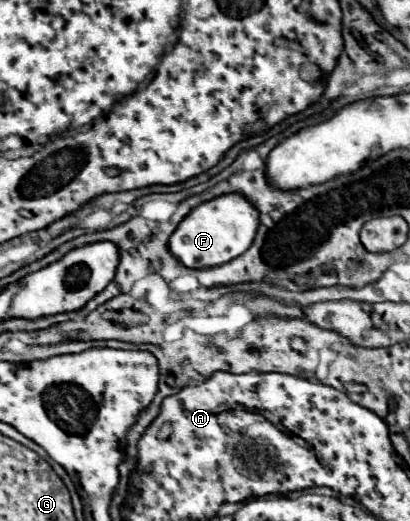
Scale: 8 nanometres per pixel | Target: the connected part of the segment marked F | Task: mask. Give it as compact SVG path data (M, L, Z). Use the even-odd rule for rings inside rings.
M237 193L221 195L217 199L201 203L179 223L179 227L169 239L169 251L171 255L175 255L175 259L179 259L179 263L191 269L219 267L239 257L251 247L257 227L259 213L245 197Z

